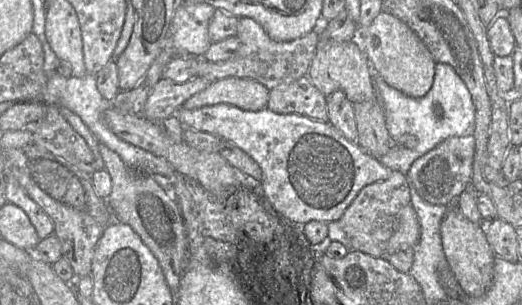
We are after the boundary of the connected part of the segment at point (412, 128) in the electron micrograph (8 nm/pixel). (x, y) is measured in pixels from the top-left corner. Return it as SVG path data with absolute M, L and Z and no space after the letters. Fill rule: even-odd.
M436 63L432 87L421 98L410 97L392 88L375 71L373 81L381 96L385 124L391 139L398 141L403 134L411 134L417 138L417 145L414 148L406 148L392 142L389 151L385 155L376 158L393 172L398 171L406 175L416 159L449 137L473 135L475 106L471 94L464 81L449 64Z

